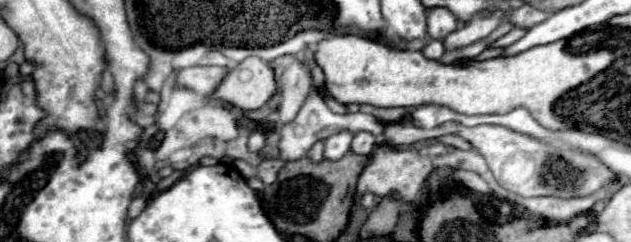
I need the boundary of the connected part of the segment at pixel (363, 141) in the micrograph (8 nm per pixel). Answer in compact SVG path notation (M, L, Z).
M359 132L355 134L353 138L353 146L351 146L351 152L353 154L361 154L361 156L369 156L375 148L375 136L369 134L369 132Z

